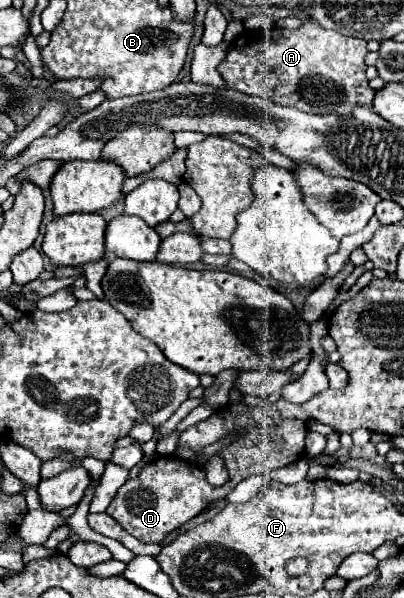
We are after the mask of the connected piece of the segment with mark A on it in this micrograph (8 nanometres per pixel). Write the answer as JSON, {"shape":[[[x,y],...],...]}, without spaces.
{"shape":[[[308,19],[294,31],[274,27],[242,33],[230,45],[226,59],[218,65],[218,73],[228,89],[268,97],[306,113],[348,115],[356,105],[372,107],[374,91],[366,79],[366,53],[366,41],[326,31],[314,19]]]}

